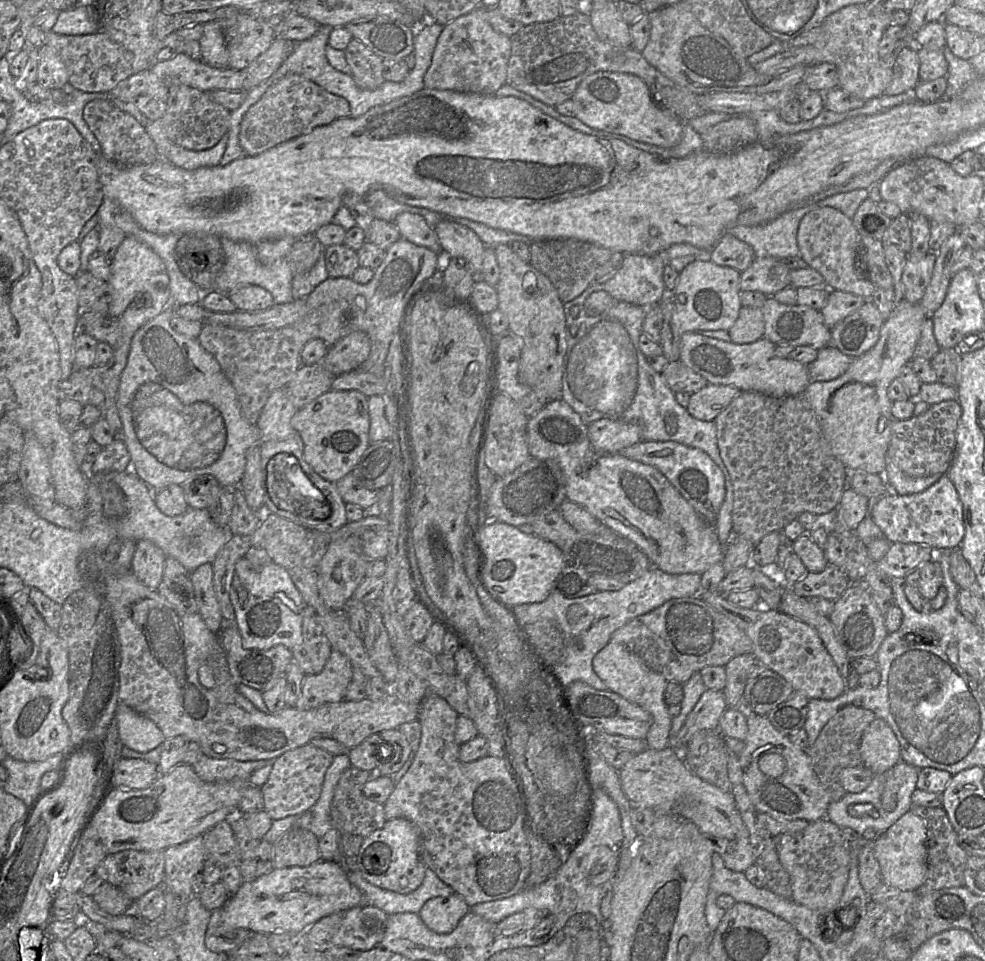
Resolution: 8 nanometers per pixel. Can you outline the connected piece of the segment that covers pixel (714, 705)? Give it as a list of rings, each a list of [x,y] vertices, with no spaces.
[[[707,689],[687,717],[676,737],[669,739],[669,746],[686,748],[695,733],[703,729],[718,730],[719,719],[728,708],[722,690]]]

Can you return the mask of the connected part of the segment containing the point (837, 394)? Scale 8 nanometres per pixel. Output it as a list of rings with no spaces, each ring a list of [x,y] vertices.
[[[908,301],[897,303],[883,323],[873,348],[855,357],[843,375],[830,381],[811,382],[804,391],[818,417],[830,453],[850,472],[885,473],[894,421],[891,410],[893,402],[887,390],[902,368],[913,360],[926,317],[920,304]]]

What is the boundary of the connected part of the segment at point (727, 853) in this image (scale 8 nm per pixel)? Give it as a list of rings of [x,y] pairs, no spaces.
[[[743,827],[743,834],[731,842],[723,839],[711,838],[725,866],[733,871],[745,872],[755,863],[754,848],[750,843],[749,831]]]

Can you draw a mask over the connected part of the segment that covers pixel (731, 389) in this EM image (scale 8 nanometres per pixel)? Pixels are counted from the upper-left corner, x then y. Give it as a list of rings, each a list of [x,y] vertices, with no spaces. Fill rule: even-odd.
[[[709,383],[701,390],[691,394],[688,413],[702,421],[715,421],[730,403],[740,395],[741,390],[733,385]]]

